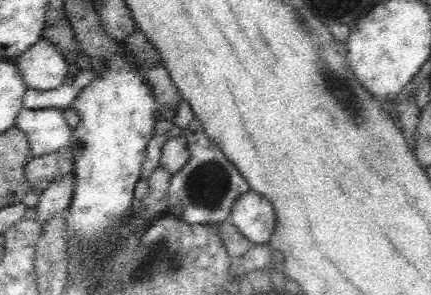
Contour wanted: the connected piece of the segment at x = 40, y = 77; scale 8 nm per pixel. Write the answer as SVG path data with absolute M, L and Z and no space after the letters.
M43 35L17 58L17 65L27 88L37 90L53 90L61 86L68 75L65 56Z

